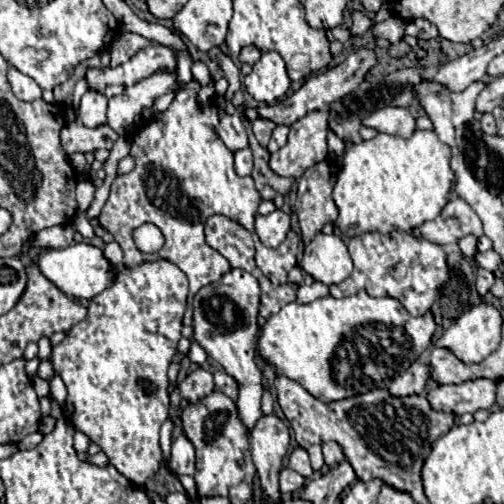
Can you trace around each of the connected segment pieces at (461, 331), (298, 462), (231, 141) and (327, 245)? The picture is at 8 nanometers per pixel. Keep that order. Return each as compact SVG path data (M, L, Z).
M481 302L457 318L435 344L449 348L467 364L481 362L499 346L501 324L499 310L487 302Z
M293 448L291 450L291 454L289 454L289 468L293 468L295 472L299 472L299 474L303 474L305 478L311 478L315 472L313 472L313 468L311 468L311 464L309 464L309 455L303 448Z
M223 110L219 112L219 136L223 140L223 144L231 150L231 152L237 152L241 148L247 148L249 142L247 142L247 132L243 128L243 122L239 118L239 114L225 114Z
M319 232L309 244L305 244L299 266L327 286L343 282L353 270L345 242L337 234L323 232Z

